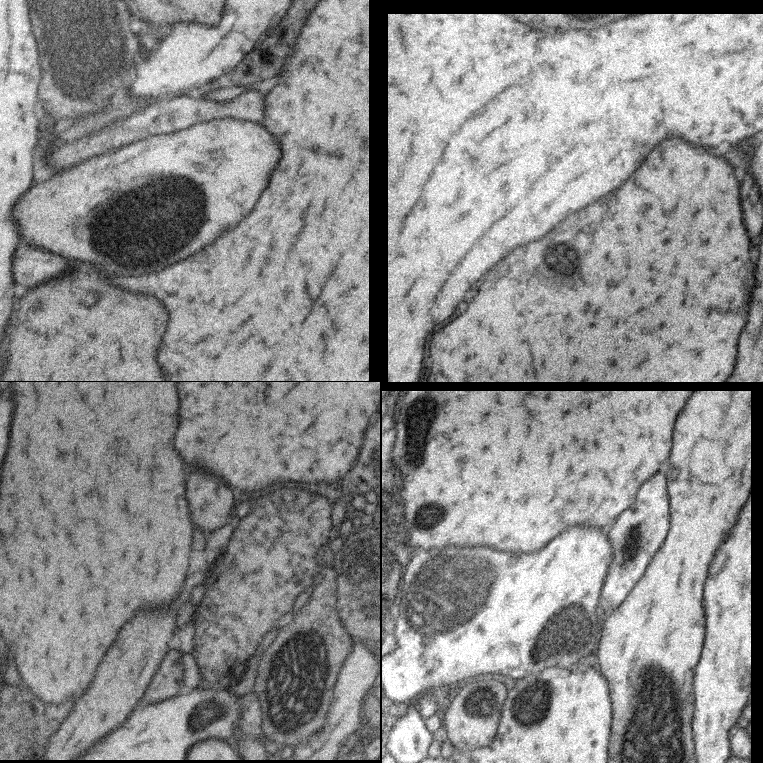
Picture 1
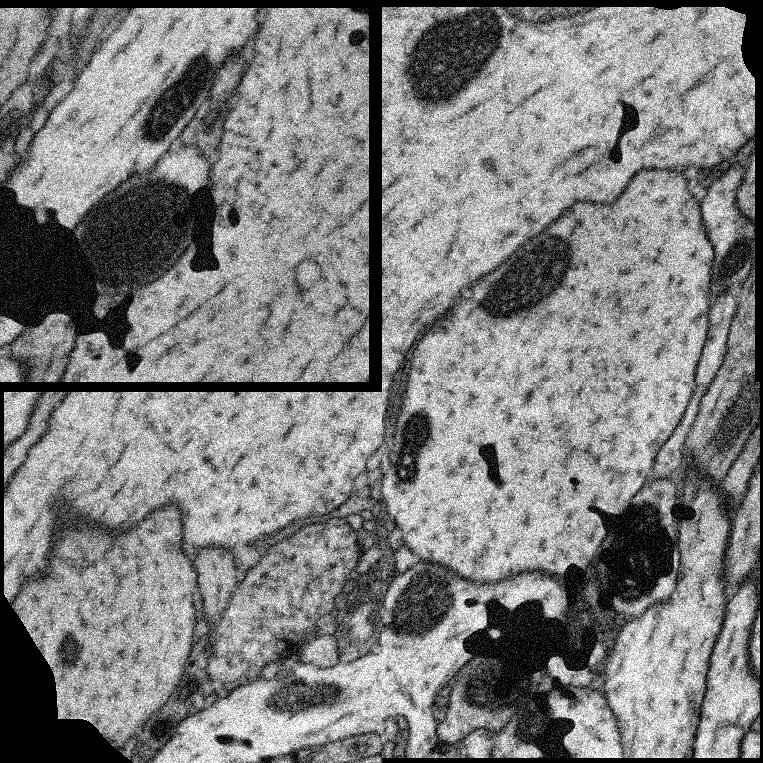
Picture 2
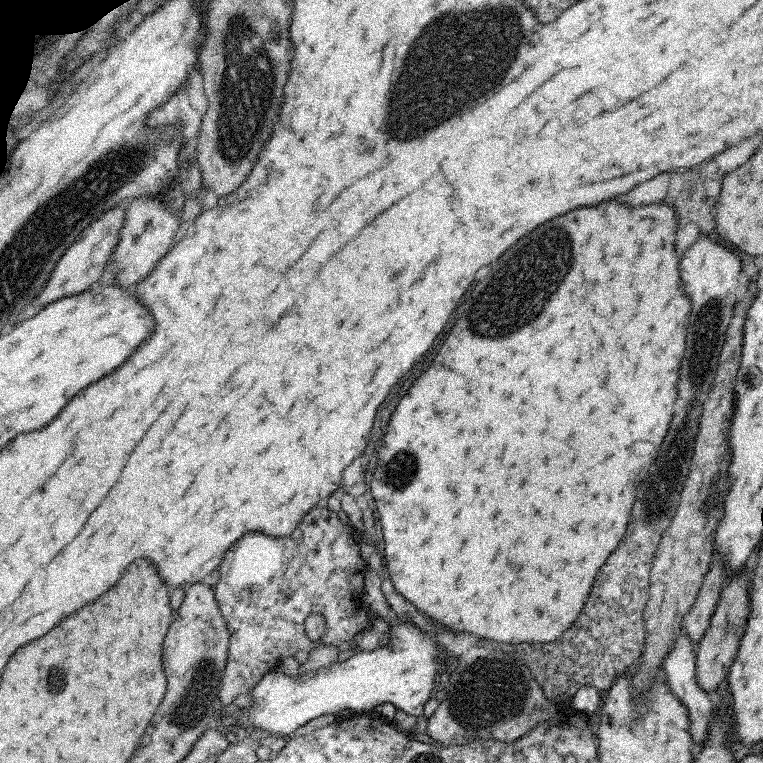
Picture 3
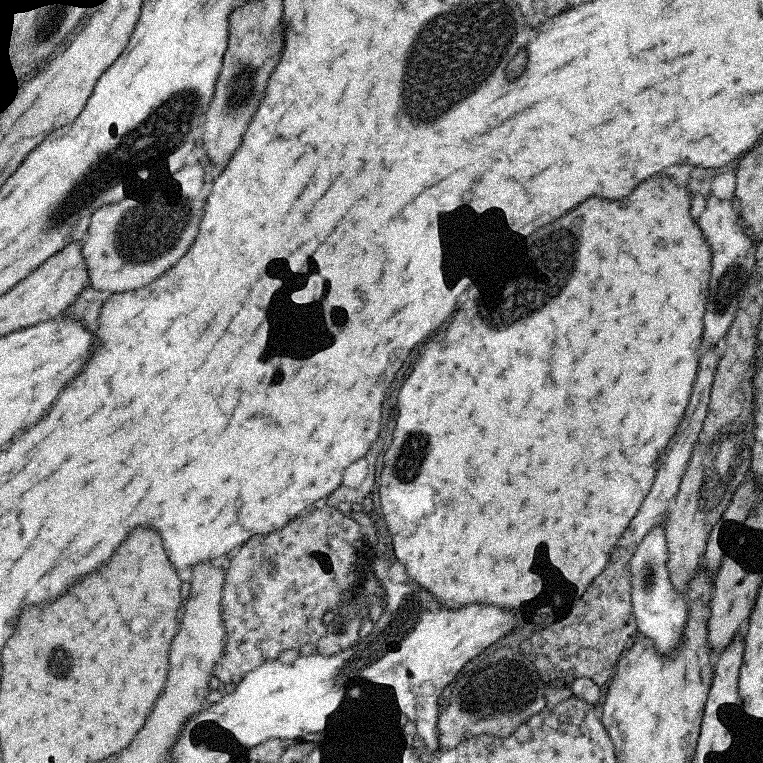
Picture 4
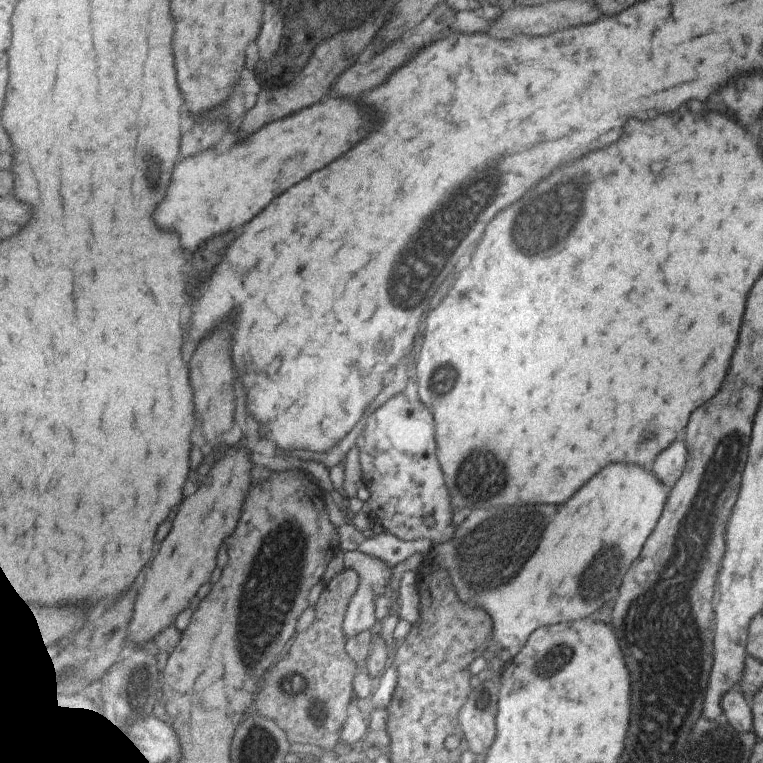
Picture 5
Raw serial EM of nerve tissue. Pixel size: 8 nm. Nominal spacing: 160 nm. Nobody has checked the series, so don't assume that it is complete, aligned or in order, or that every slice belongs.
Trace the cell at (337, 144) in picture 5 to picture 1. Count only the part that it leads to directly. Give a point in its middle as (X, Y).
(138, 210)

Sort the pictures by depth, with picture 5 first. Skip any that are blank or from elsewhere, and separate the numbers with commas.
5, 1, 2, 4, 3

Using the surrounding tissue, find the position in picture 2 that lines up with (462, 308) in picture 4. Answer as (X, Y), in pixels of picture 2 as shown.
(453, 314)

